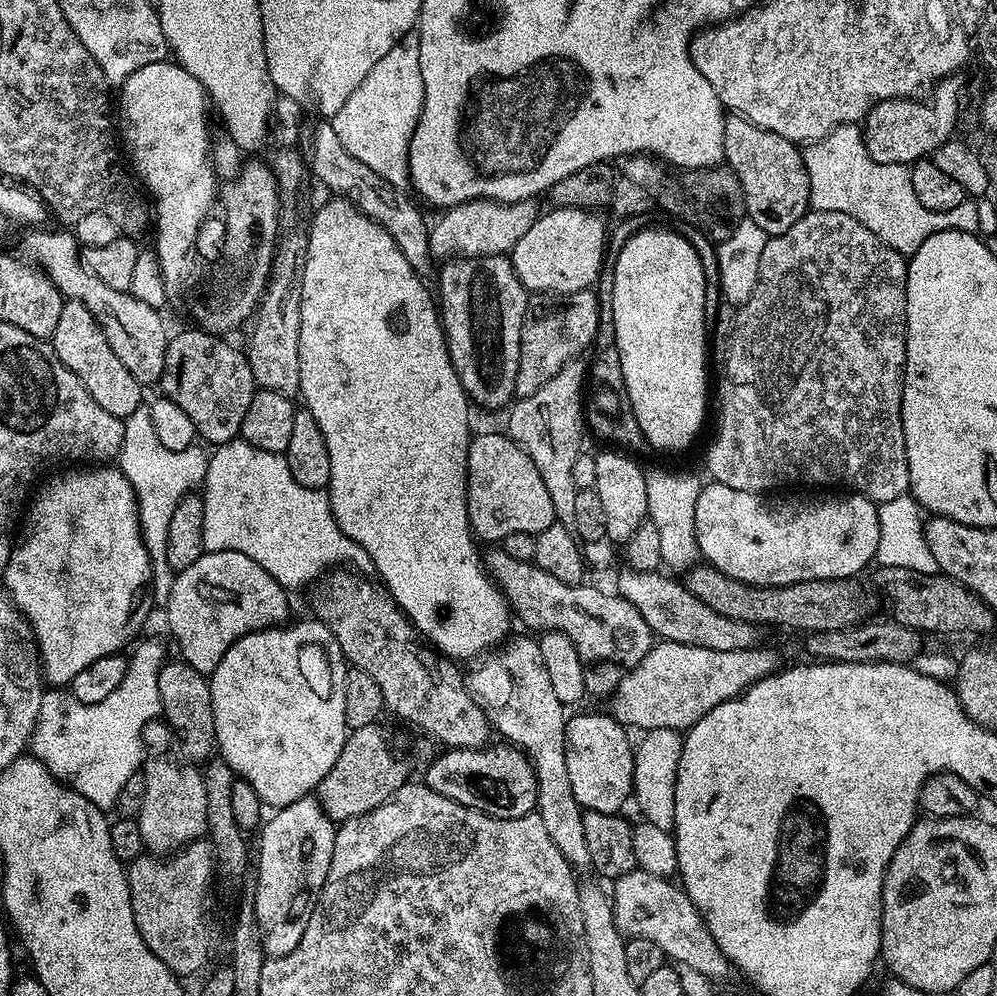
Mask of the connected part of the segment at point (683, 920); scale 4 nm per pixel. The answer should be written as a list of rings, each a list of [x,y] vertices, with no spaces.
[[[637,866],[624,876],[617,877],[611,885],[612,890],[610,888],[610,901],[618,932],[628,938],[650,938],[650,942],[662,946],[669,961],[677,960],[672,962],[685,964],[690,971],[708,980],[726,979],[730,973],[730,961],[724,957],[722,950],[718,950],[718,942],[714,942],[704,919],[700,917],[700,911],[684,893],[683,887],[671,883],[671,879],[643,872]]]

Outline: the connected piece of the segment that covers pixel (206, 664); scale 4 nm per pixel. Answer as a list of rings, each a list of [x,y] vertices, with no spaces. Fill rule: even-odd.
[[[205,552],[194,562],[194,566],[186,566],[186,570],[175,573],[172,589],[166,601],[168,607],[168,628],[176,639],[176,648],[179,659],[185,660],[194,670],[211,674],[222,662],[226,650],[238,638],[263,628],[280,626],[289,619],[288,616],[289,593],[254,558],[246,558],[246,554],[237,552]]]

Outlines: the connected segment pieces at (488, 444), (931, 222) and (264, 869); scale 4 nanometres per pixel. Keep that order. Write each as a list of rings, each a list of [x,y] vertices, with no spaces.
[[[503,431],[473,435],[468,441],[468,522],[481,541],[496,540],[492,542],[502,542],[506,534],[536,536],[557,523],[554,502],[550,502],[550,493],[546,491],[546,482],[542,482],[542,474],[538,474],[538,466],[534,466],[530,454],[526,454],[526,450],[519,448]]]
[[[844,124],[835,128],[829,136],[814,140],[803,149],[806,174],[810,178],[810,205],[815,211],[834,210],[842,214],[850,214],[850,218],[858,218],[870,234],[874,234],[887,248],[898,250],[906,258],[930,238],[930,234],[938,234],[942,230],[962,230],[979,233],[980,208],[975,199],[965,198],[954,210],[935,212],[926,210],[922,202],[918,202],[918,194],[914,194],[914,182],[911,171],[903,164],[879,164],[874,162],[864,145],[864,133],[856,124]]]
[[[312,794],[303,796],[298,802],[290,802],[290,806],[275,809],[263,821],[258,832],[260,861],[254,864],[257,872],[254,914],[265,957],[290,954],[290,950],[302,942],[306,922],[310,922],[326,874],[330,874],[336,829],[337,825]]]

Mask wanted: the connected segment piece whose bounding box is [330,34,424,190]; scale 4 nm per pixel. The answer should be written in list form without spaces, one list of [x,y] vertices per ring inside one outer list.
[[[416,34],[402,37],[386,53],[386,58],[381,58],[374,70],[358,82],[358,90],[346,98],[342,110],[330,118],[334,134],[338,134],[338,142],[342,142],[346,154],[370,167],[384,182],[399,190],[407,189],[410,184],[408,147],[424,105],[424,83],[418,66],[419,41]]]

